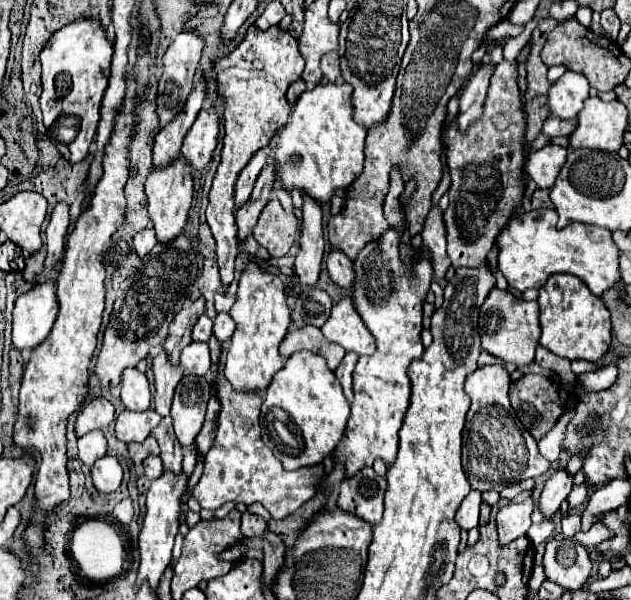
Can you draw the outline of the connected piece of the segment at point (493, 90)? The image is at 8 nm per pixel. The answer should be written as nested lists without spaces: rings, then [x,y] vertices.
[[[503,60],[491,78],[483,104],[483,116],[465,132],[461,132],[457,122],[451,120],[447,130],[441,134],[451,176],[451,186],[447,192],[449,208],[443,222],[447,230],[447,256],[451,258],[453,268],[483,264],[499,230],[505,226],[511,212],[523,202],[521,142],[525,123],[517,88],[517,62]]]

